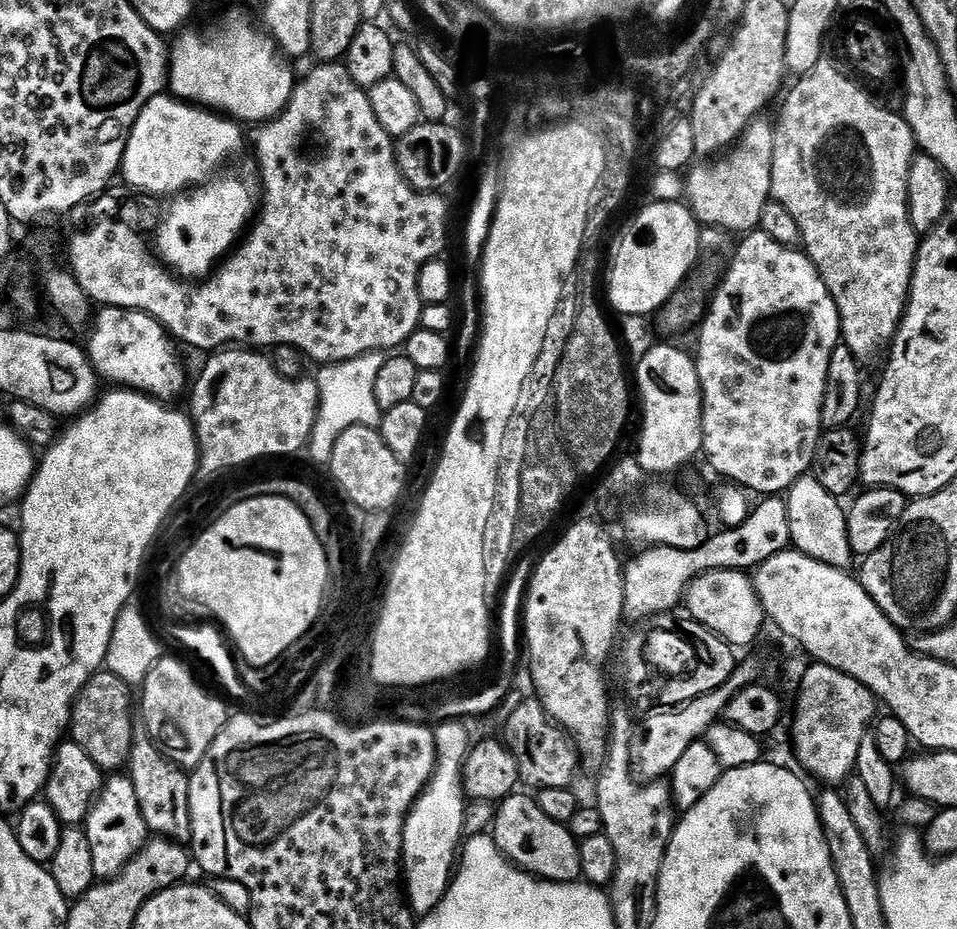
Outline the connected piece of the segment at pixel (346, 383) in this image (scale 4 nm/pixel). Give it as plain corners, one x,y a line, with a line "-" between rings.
383,351
367,352
356,358
342,361
341,364
325,364
319,369
317,384
320,387
320,410
316,413
312,438
306,445
318,463
327,465
334,454
338,438
350,426
370,426
376,428
382,419
378,398
374,398
374,381
378,370
382,370
386,356

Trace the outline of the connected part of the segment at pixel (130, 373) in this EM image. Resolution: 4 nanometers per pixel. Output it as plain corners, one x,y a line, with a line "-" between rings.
104,306
95,313
90,324
91,330
86,351
101,381
113,380
113,385
145,392
165,402
175,401
175,396
183,390
185,393
184,364
176,353
177,345
168,331
150,314

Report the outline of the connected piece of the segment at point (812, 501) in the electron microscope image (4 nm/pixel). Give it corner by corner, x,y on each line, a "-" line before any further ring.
807,474
789,486
786,499
790,540
799,551
838,566
848,566
854,560
848,537
848,514
841,497
822,486
815,474

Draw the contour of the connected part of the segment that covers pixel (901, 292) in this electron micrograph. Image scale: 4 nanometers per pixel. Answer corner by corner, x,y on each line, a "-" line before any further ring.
821,59
820,65
813,72
799,77
792,89
787,89
783,97
784,105
780,108
780,117
775,117
776,141
774,142
774,166
772,167
772,200
785,206
794,216
800,227
800,239
803,251
816,263
816,269
822,274
834,302
838,306
840,315
840,335
843,343
850,346
857,360
867,362
871,356
887,349
892,343
892,337
900,328
900,320
908,306
908,291
912,285
912,271
916,265
916,249
918,247
918,234
908,217
908,179
913,156
917,155
916,139
910,126
899,111
891,112
883,108
864,87
851,75
845,74
831,59

